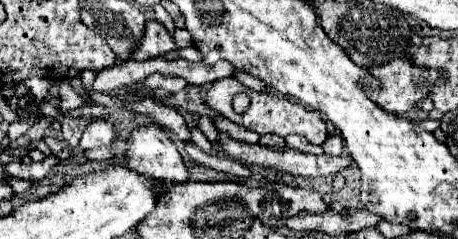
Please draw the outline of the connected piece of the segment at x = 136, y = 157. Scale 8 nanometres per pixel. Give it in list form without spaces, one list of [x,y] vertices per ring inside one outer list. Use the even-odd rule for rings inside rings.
[[[136,127],[126,145],[132,171],[160,183],[186,183],[190,179],[176,145],[160,127]]]

